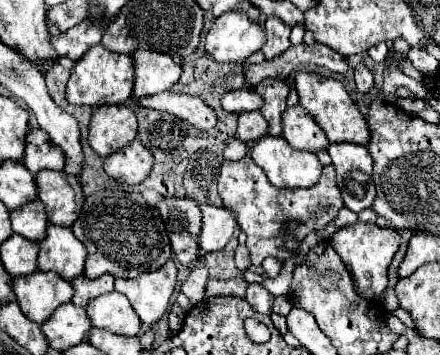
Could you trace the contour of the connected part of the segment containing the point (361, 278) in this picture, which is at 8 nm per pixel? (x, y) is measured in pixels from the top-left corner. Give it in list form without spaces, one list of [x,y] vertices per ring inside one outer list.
[[[358,220],[340,228],[330,238],[330,246],[342,256],[346,268],[350,270],[356,292],[366,300],[380,300],[382,292],[388,286],[388,266],[400,248],[400,234],[392,228],[380,228],[376,224]]]

